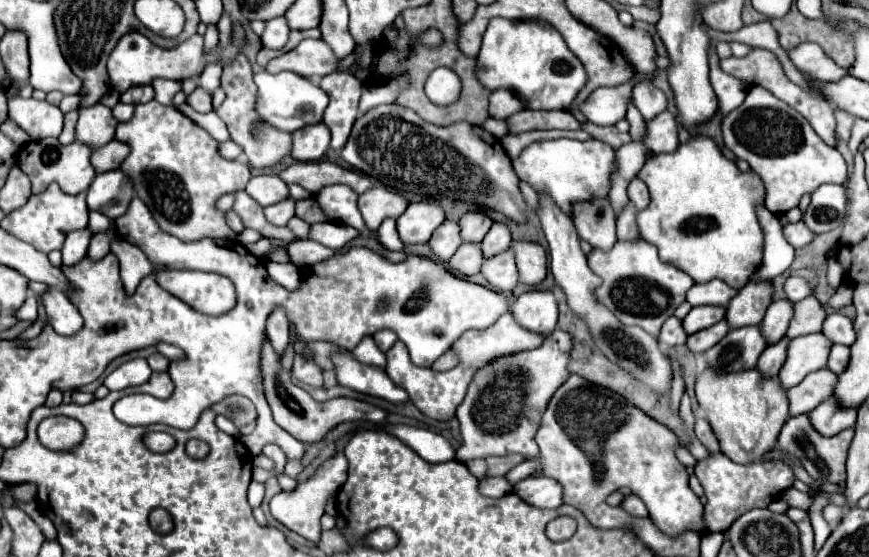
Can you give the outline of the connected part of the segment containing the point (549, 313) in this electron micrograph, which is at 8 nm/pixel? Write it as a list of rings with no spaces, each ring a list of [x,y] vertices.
[[[529,290],[521,294],[513,306],[513,316],[521,326],[527,330],[539,330],[539,332],[551,332],[557,326],[557,298],[553,290]]]

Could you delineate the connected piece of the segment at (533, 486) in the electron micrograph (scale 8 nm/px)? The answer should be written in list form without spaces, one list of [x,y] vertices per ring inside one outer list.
[[[529,476],[515,484],[515,494],[525,498],[535,508],[555,510],[563,504],[563,488],[557,480],[547,476]]]

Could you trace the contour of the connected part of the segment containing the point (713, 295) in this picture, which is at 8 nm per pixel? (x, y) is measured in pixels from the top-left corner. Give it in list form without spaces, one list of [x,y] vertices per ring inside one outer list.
[[[711,280],[711,282],[703,282],[703,284],[695,284],[689,292],[687,292],[687,302],[691,306],[703,306],[703,304],[711,304],[711,306],[727,306],[729,300],[737,294],[737,290],[733,290],[731,286],[727,286],[721,280]]]

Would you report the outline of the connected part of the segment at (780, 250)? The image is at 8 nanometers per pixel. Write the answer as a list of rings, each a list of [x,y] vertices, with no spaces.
[[[765,206],[757,208],[757,216],[765,232],[765,256],[761,268],[751,276],[751,280],[756,282],[782,274],[791,266],[795,256],[795,248],[785,240],[777,216],[771,214]]]

